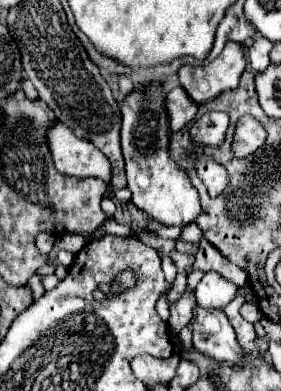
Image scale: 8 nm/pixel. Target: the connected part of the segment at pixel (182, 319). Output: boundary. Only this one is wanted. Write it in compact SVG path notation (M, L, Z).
M185 290L185 294L169 307L169 327L173 334L179 334L180 331L186 327L193 318L193 308L195 308L195 292Z

